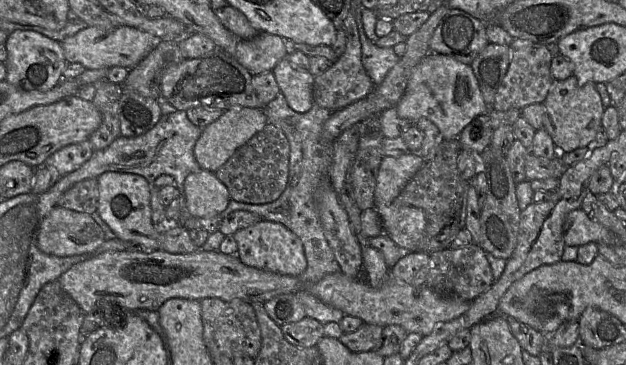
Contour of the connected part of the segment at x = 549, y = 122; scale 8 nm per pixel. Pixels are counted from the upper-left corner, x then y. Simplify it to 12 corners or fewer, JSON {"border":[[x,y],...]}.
{"border":[[555,82],[543,127],[559,152],[587,147],[605,107],[594,83]]}

